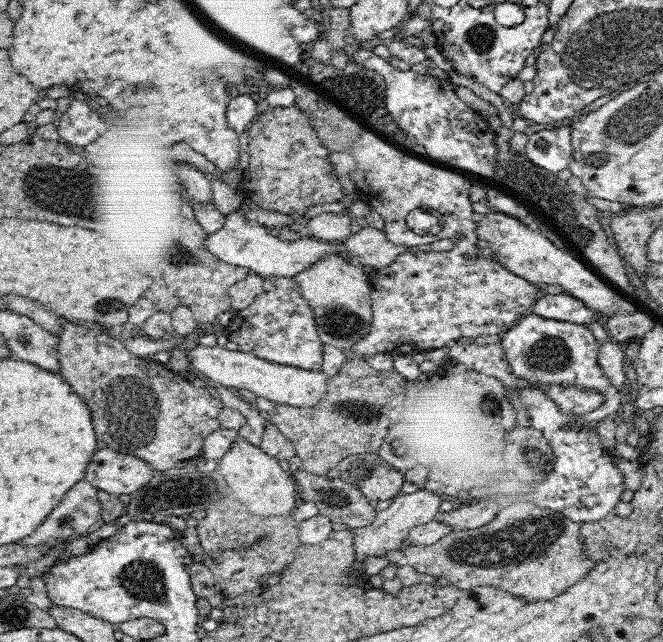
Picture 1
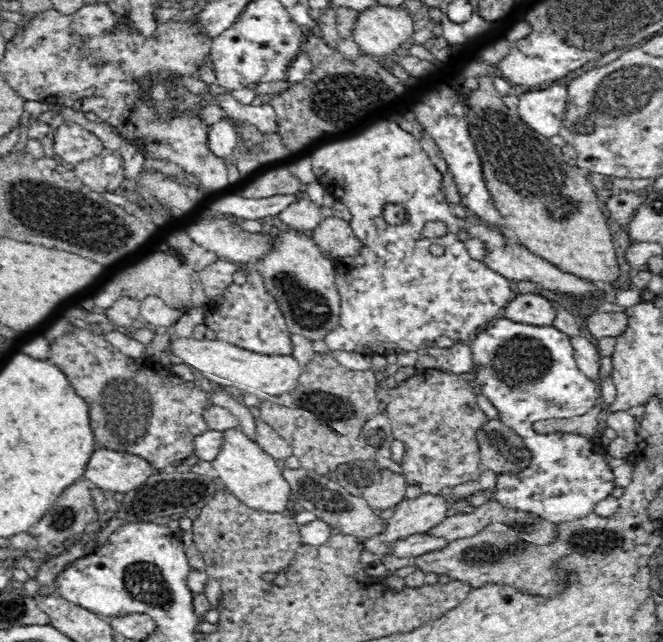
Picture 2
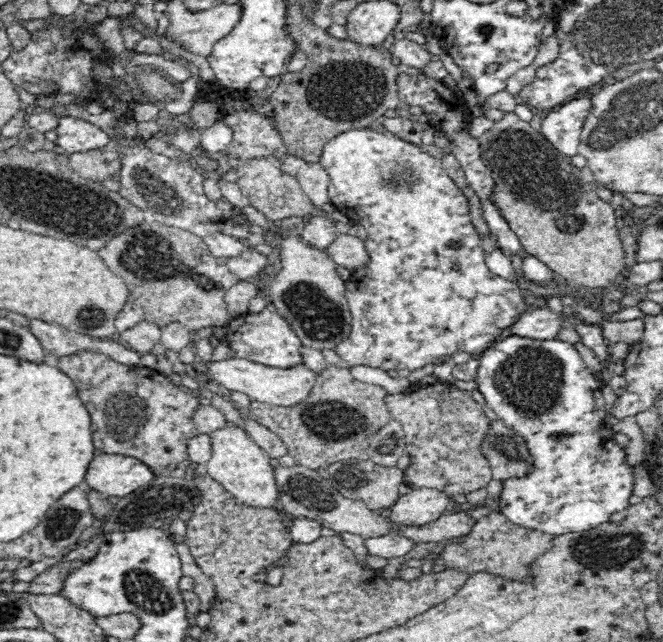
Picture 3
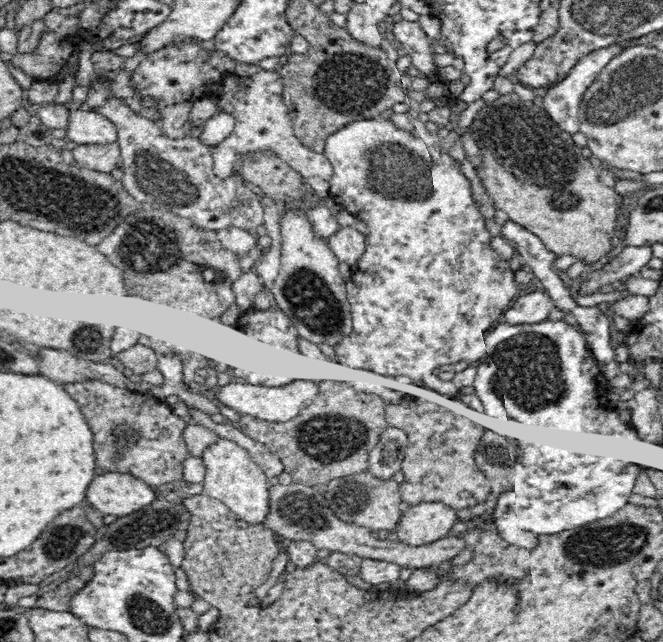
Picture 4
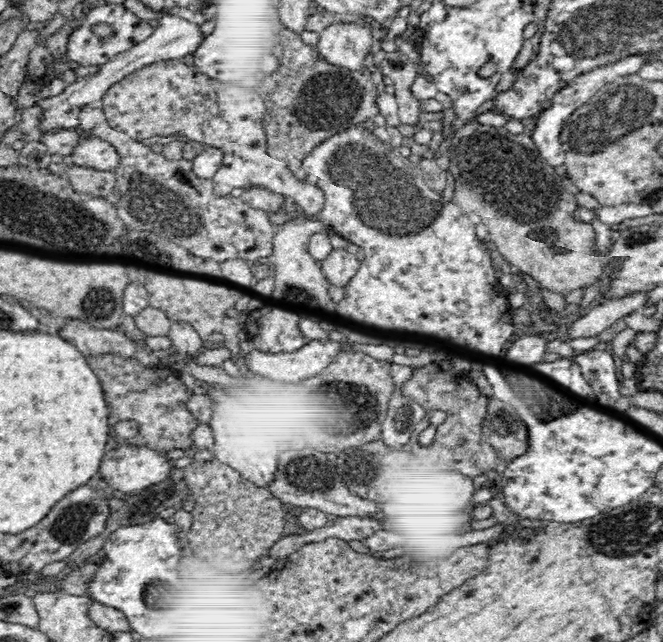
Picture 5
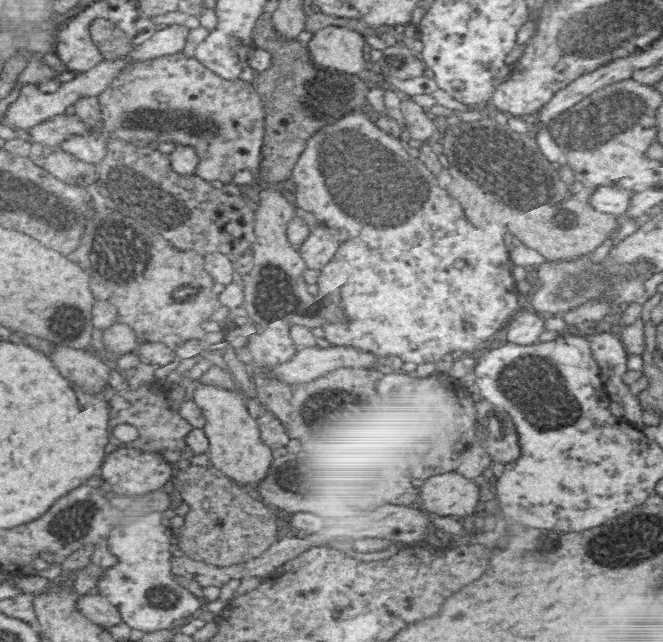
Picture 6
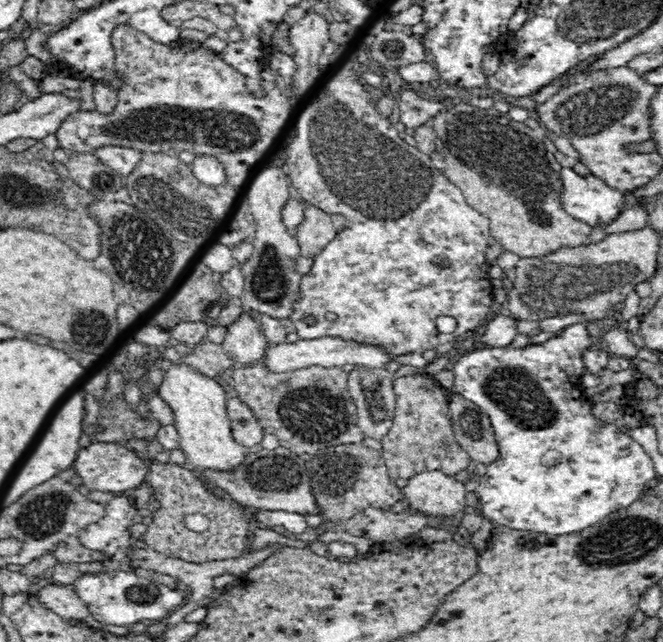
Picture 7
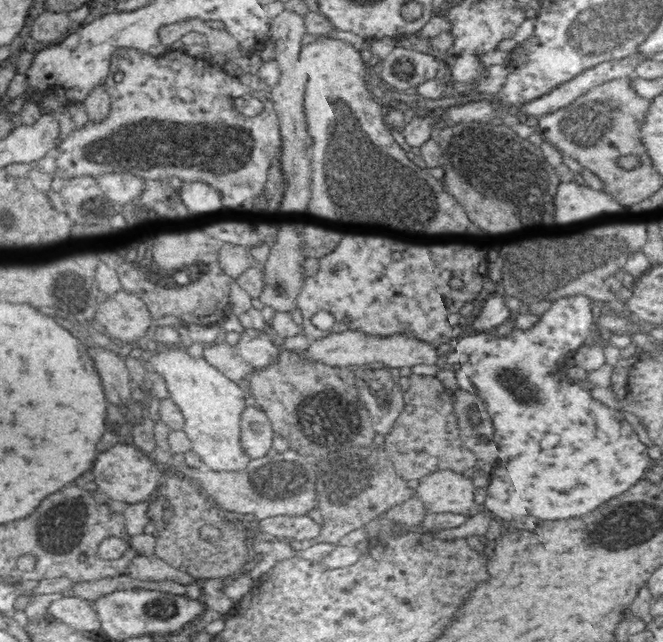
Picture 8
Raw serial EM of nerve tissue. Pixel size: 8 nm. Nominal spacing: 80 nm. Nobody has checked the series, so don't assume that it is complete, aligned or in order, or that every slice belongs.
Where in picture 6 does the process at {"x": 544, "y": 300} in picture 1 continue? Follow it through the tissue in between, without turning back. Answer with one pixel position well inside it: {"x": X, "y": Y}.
{"x": 526, "y": 329}

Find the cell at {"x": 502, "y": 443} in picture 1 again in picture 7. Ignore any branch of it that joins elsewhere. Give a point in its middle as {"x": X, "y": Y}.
{"x": 423, "y": 439}

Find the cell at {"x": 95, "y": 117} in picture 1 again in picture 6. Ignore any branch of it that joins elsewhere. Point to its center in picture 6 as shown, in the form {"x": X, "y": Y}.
{"x": 86, "y": 148}

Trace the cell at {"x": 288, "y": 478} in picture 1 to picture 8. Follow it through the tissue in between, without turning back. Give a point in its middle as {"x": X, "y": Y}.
{"x": 212, "y": 407}

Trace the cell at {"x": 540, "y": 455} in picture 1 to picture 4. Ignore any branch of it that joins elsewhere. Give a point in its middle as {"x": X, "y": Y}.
{"x": 498, "y": 458}

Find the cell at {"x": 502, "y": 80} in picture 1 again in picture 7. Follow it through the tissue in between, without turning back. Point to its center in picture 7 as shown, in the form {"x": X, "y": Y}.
{"x": 465, "y": 16}

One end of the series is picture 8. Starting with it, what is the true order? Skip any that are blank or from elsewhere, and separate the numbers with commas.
8, 7, 6, 5, 4, 3, 2, 1

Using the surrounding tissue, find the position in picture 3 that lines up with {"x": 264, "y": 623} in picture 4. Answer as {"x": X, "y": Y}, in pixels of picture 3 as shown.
{"x": 264, "y": 600}

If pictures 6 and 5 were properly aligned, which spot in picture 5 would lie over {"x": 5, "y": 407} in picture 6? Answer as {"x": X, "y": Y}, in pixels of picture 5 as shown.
{"x": 31, "y": 393}

